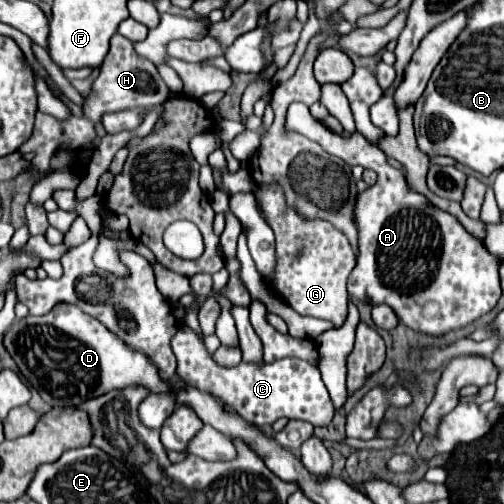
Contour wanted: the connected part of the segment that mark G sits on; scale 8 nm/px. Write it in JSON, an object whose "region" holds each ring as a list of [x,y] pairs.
{"region":[[[257,186],[253,188],[259,198],[269,226],[277,238],[277,266],[269,278],[269,286],[283,298],[295,312],[313,318],[331,320],[341,326],[347,320],[347,278],[355,268],[355,254],[347,238],[325,220],[305,220],[295,210],[285,206],[283,190],[279,186]]]}

